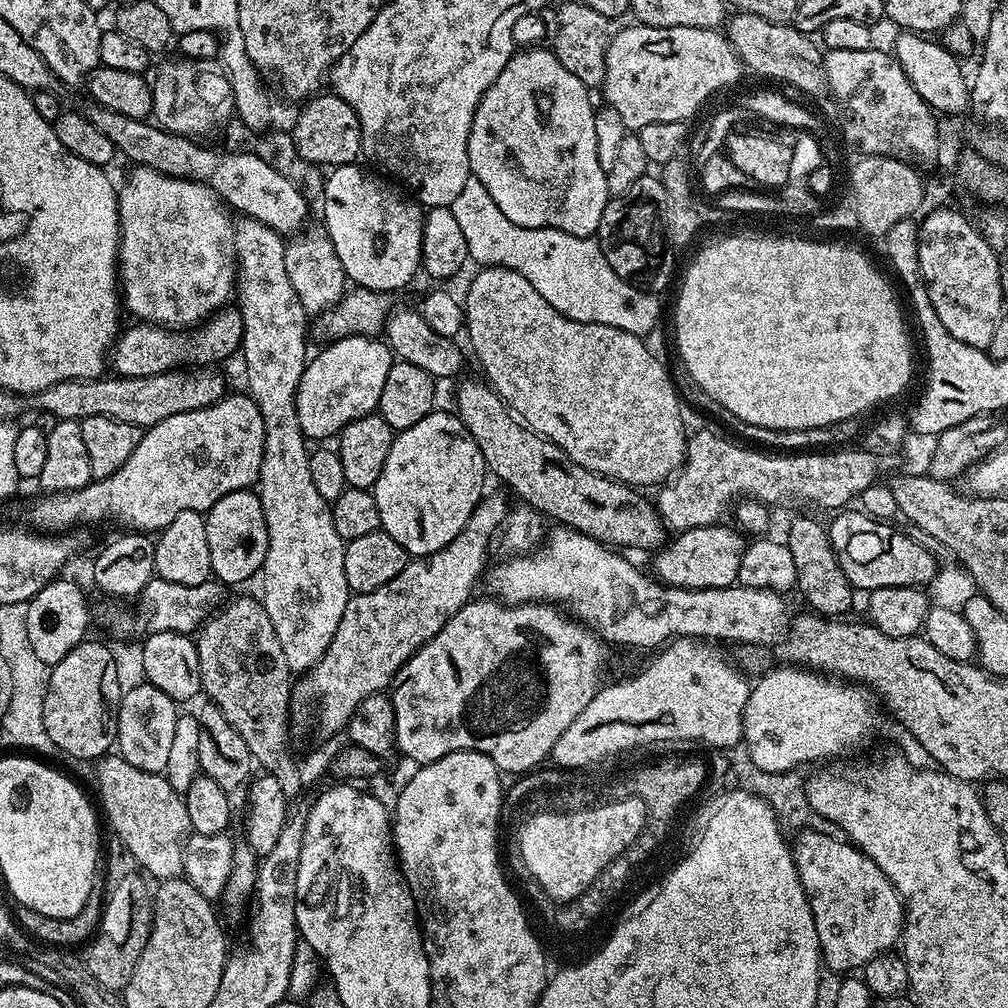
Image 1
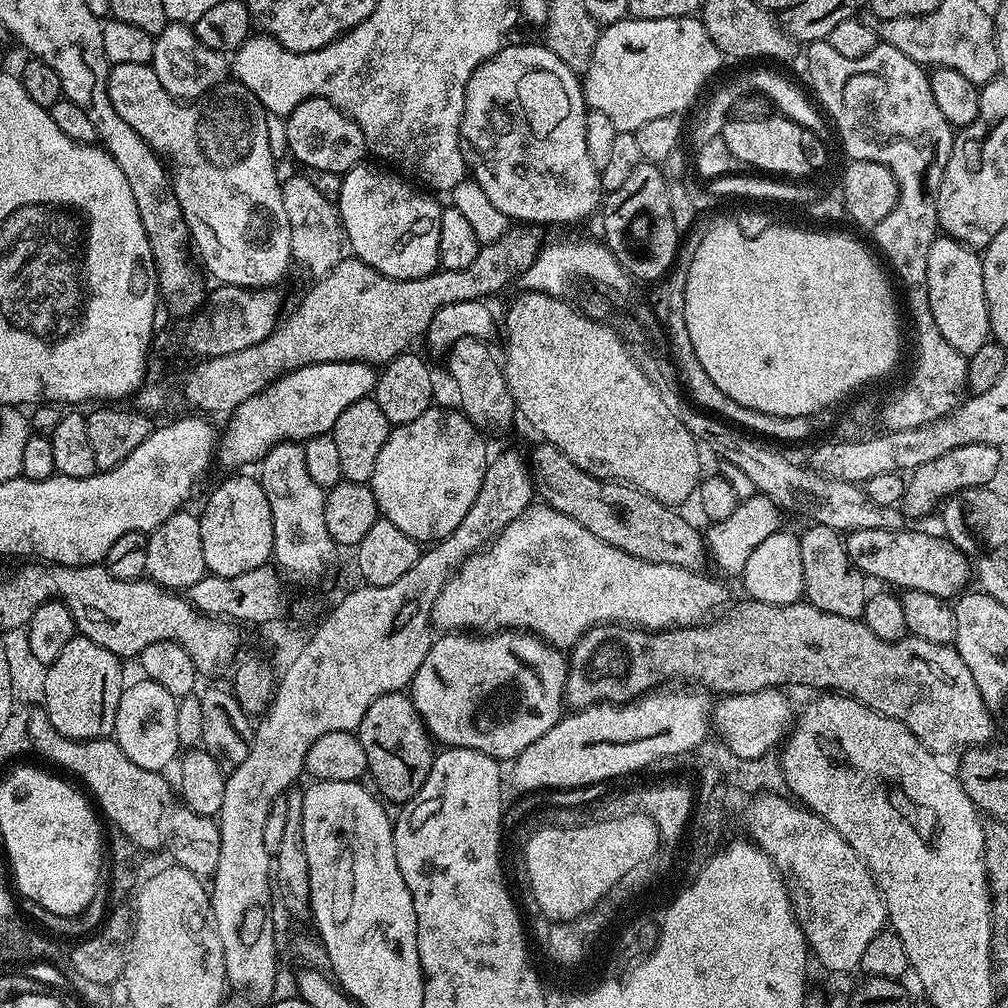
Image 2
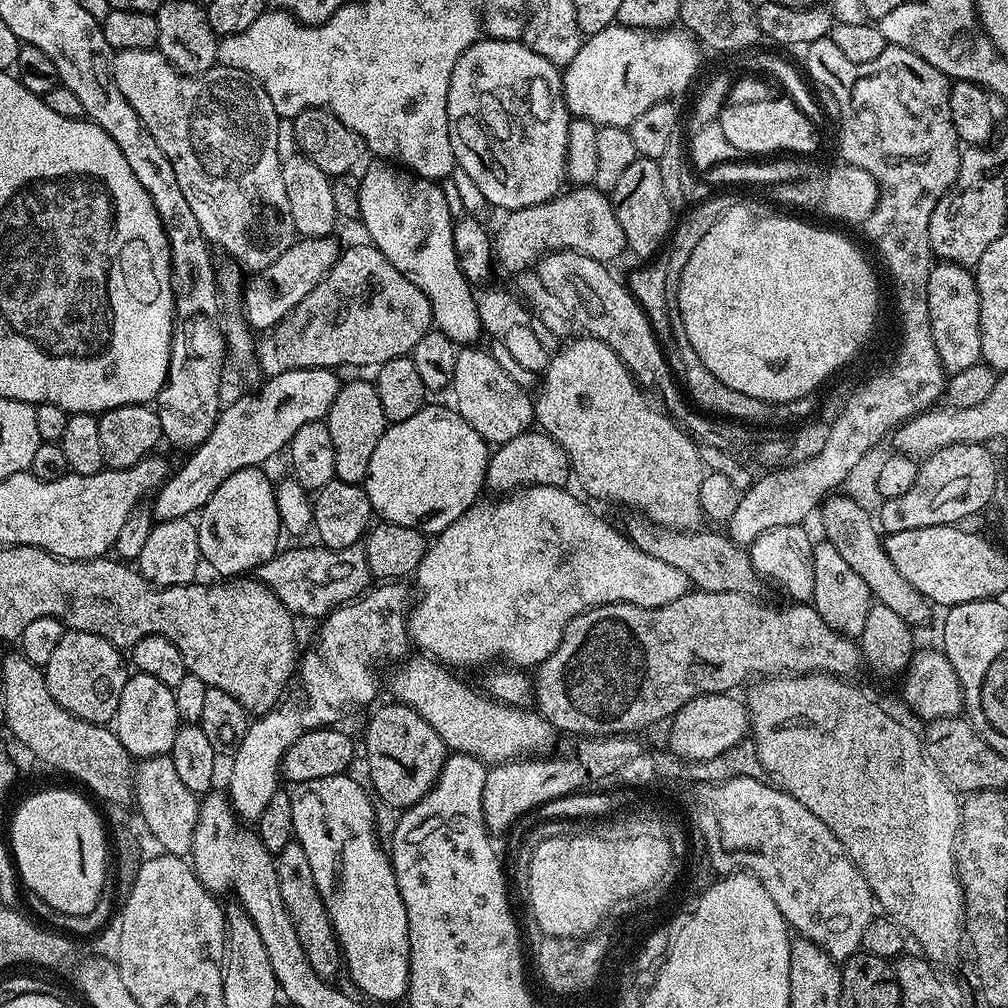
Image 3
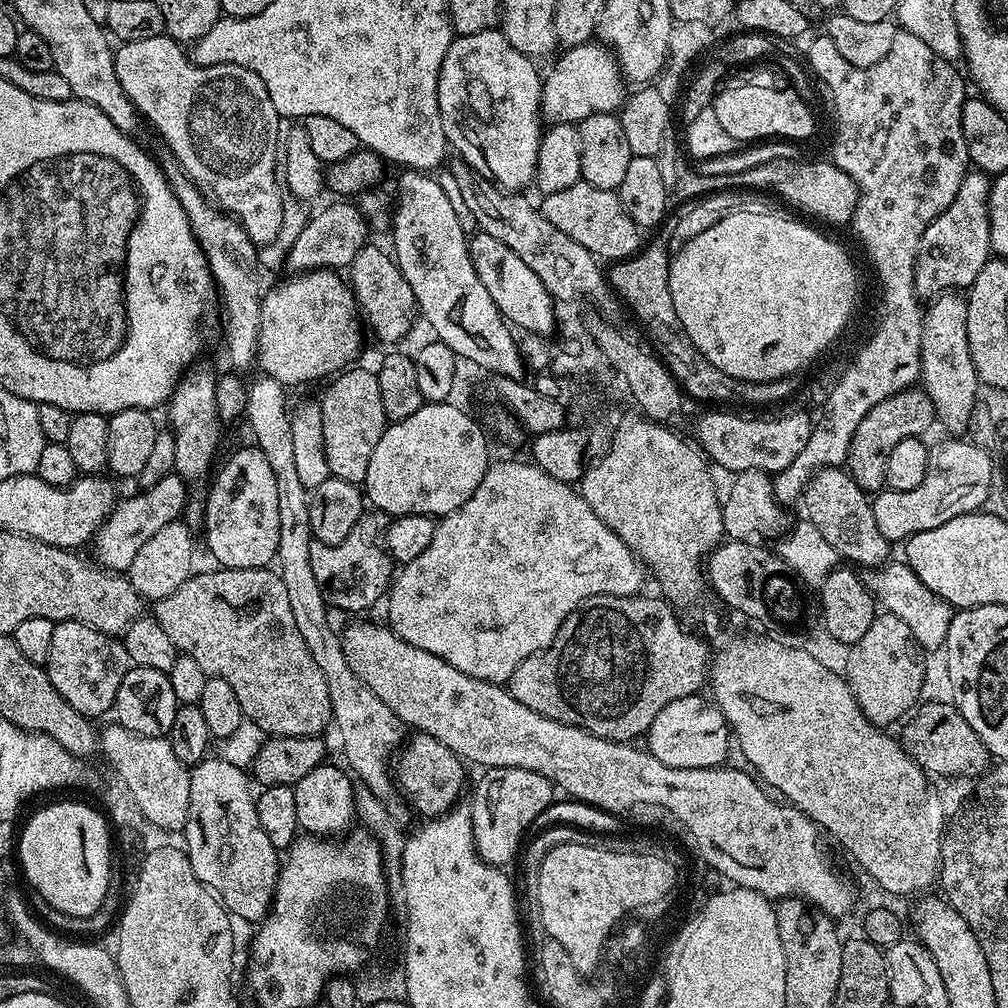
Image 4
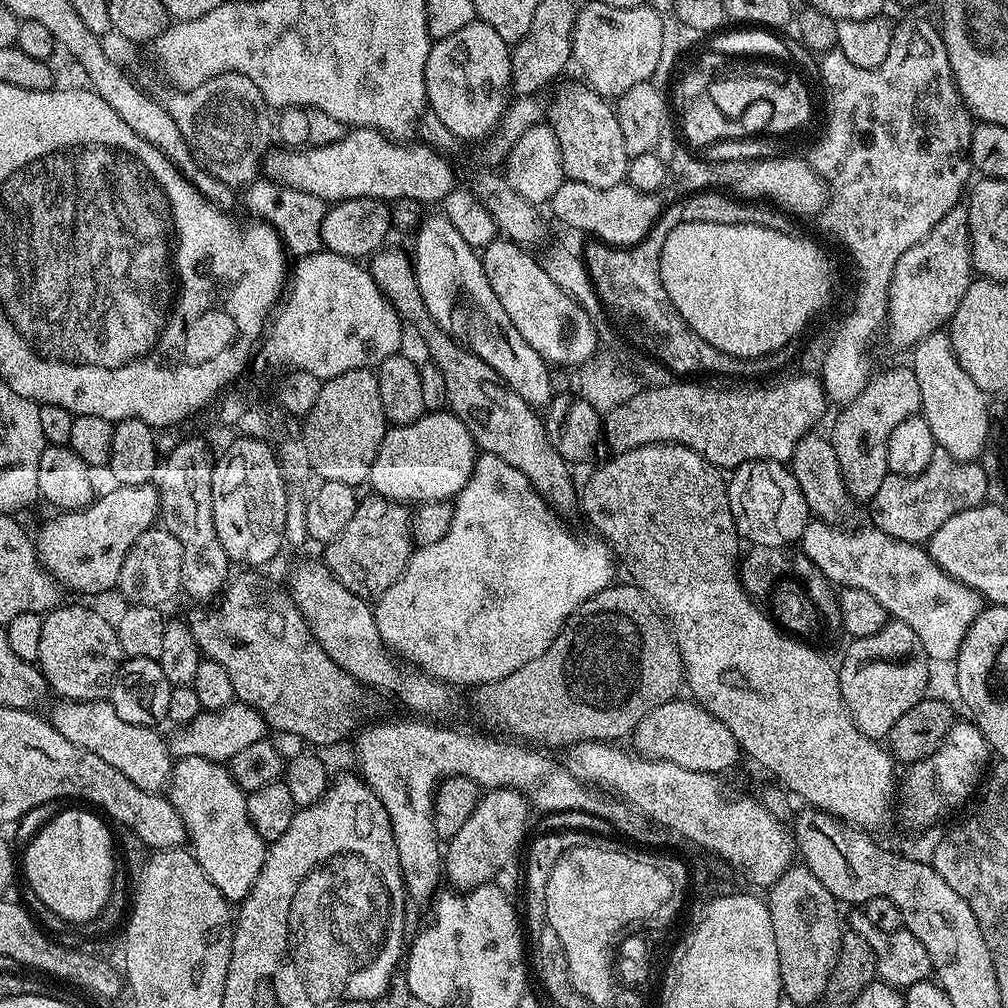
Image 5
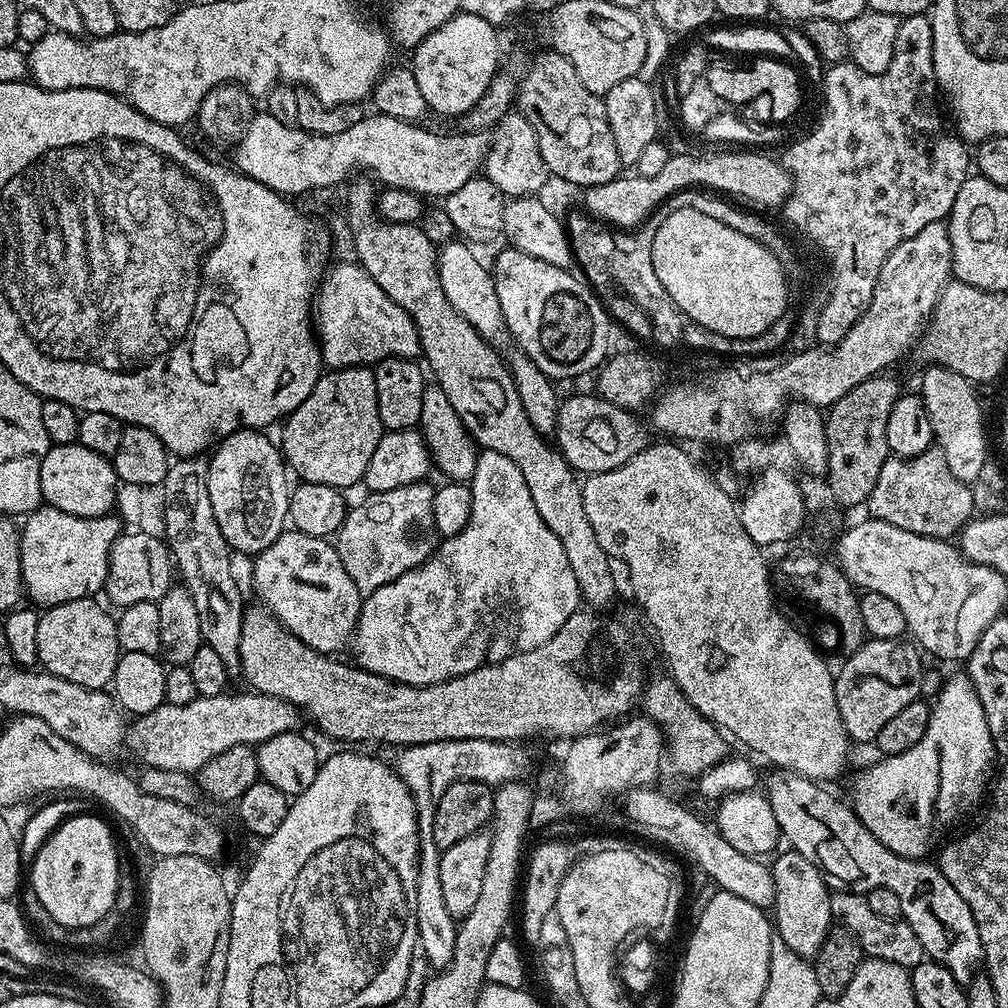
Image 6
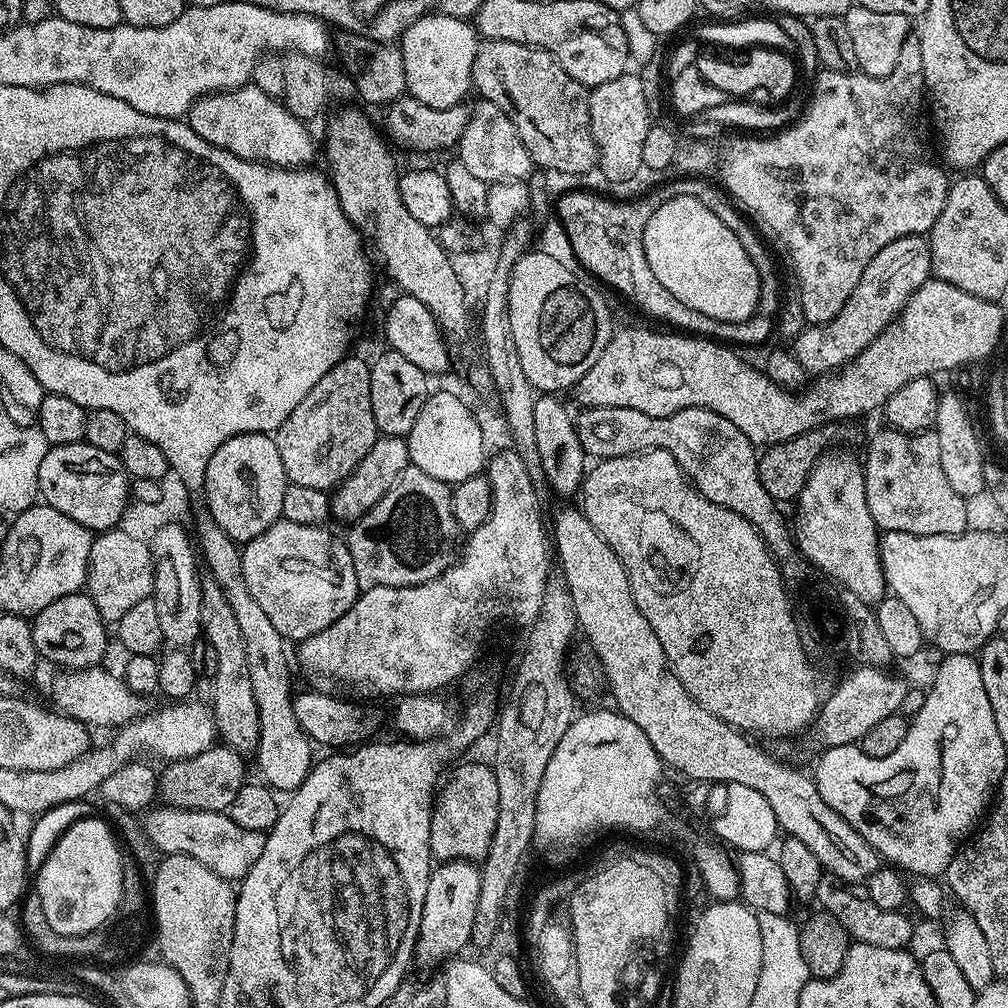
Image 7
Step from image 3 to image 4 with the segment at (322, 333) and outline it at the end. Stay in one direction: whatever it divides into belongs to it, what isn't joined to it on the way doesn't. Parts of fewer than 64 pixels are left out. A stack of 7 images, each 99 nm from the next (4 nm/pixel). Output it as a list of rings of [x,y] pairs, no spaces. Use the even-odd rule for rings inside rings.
[[[375,243],[365,244],[358,254],[354,254],[352,263],[346,269],[346,279],[356,298],[356,306],[363,323],[372,327],[372,332],[384,344],[396,346],[400,339],[412,328],[412,323],[418,320],[418,309],[414,290],[400,272],[395,259],[382,249],[375,248]]]

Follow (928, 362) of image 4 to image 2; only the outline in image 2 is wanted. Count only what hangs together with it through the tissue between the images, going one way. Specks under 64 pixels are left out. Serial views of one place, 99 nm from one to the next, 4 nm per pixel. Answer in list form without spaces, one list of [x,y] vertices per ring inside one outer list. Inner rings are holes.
[[[937,235],[936,241],[930,246],[930,258],[926,258],[926,287],[930,314],[934,314],[934,326],[942,330],[942,338],[954,346],[963,356],[970,357],[990,340],[990,310],[986,302],[986,286],[982,278],[982,256],[975,248],[958,242],[953,236]]]

